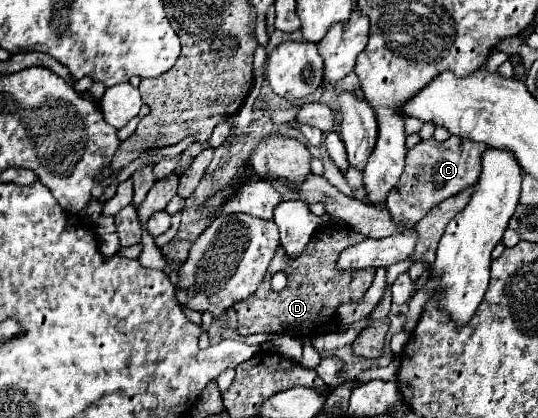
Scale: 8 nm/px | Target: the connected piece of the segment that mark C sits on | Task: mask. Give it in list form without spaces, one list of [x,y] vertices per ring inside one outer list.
[[[450,136],[446,142],[436,142],[434,138],[422,140],[412,150],[408,150],[404,174],[400,176],[400,182],[390,192],[386,202],[388,212],[392,214],[392,218],[396,218],[396,222],[400,222],[402,230],[410,230],[418,220],[426,216],[426,212],[430,212],[442,200],[456,196],[468,186],[474,186],[480,178],[480,156],[484,150],[484,144],[460,136]]]

